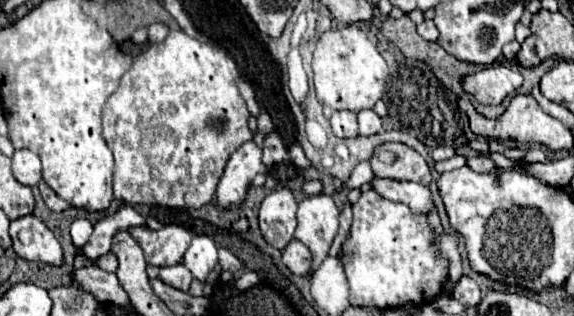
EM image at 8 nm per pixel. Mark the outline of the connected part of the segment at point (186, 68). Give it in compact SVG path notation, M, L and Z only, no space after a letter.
M170 30L166 40L160 44L150 44L146 52L142 52L140 56L134 58L132 68L122 76L118 90L106 100L104 110L102 110L102 136L108 144L108 148L114 154L116 160L116 172L114 172L114 197L116 200L122 200L124 204L144 204L170 208L202 208L204 204L208 204L214 198L218 180L224 172L224 166L228 162L228 158L232 156L234 150L238 150L244 142L252 140L252 132L248 128L248 120L250 120L250 112L246 106L246 100L240 96L240 90L236 86L238 80L238 68L236 62L218 46L200 42L196 38L190 38L184 30Z

